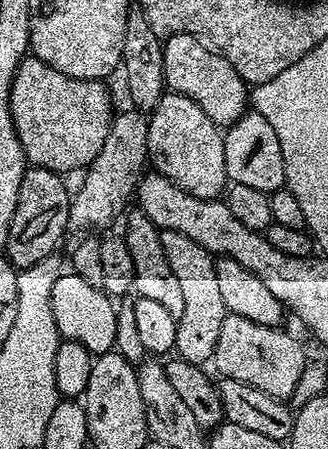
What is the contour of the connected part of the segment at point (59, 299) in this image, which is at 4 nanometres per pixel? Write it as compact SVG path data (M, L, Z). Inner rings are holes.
M63 275L56 279L52 287L52 307L59 334L63 338L75 337L76 340L82 341L83 345L78 341L59 340L56 351L56 387L63 398L81 398L88 387L88 375L92 375L92 355L109 353L114 349L113 336L102 337L101 327L94 324L97 323L98 317L103 317L106 323L113 322L116 309L111 298L107 297L99 286L90 285L83 277L77 275ZM78 304L86 308L87 322L82 318L82 309Z

